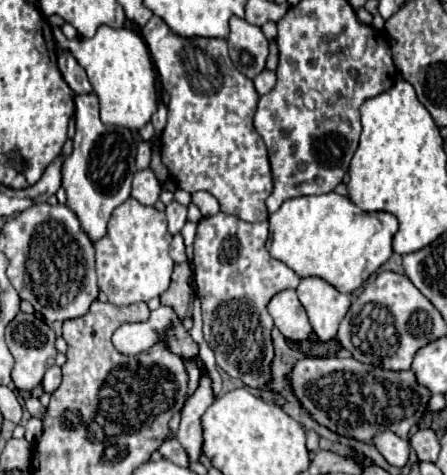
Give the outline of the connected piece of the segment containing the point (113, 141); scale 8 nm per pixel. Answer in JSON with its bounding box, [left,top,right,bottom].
[62,94,136,242]

